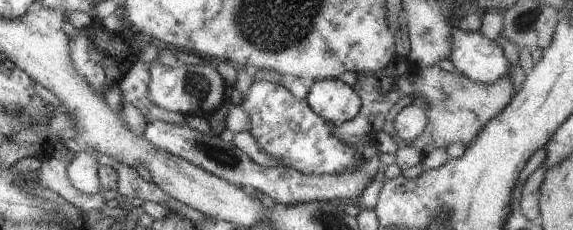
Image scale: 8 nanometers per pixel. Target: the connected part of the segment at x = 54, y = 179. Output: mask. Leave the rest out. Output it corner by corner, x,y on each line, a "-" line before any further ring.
64,148
64,158
62,160
51,157
42,159
37,170
37,181
33,183
36,186
50,188
50,190
71,202
82,214
87,214
92,208
104,210
106,201
103,197
103,188
100,188
96,194
84,194
84,192
80,192
72,186
67,175
67,166
73,159
67,157
68,152
74,153

